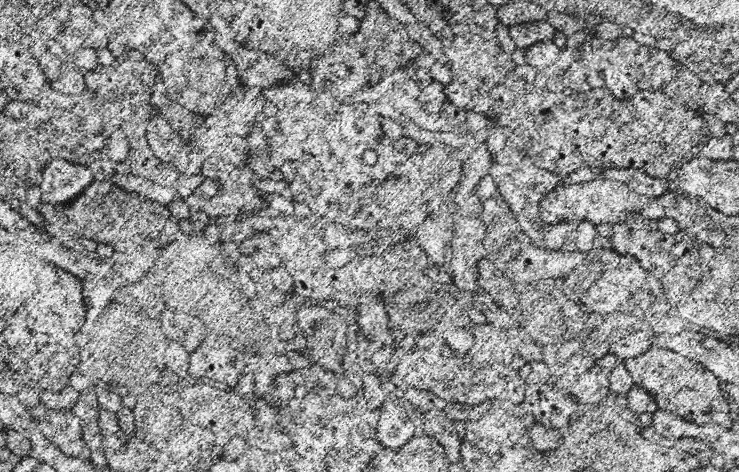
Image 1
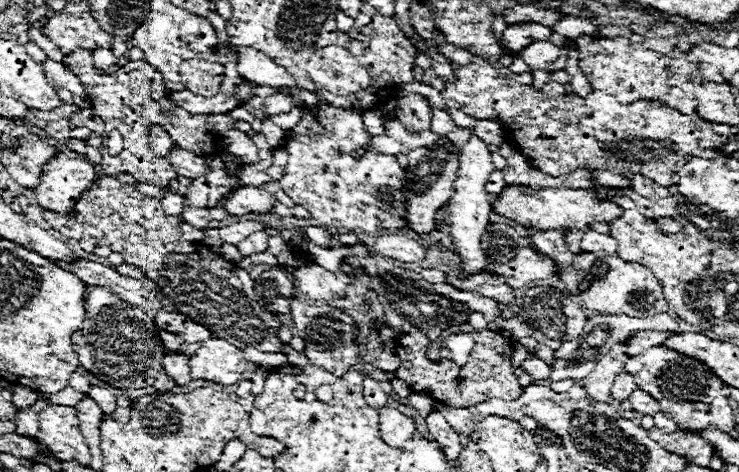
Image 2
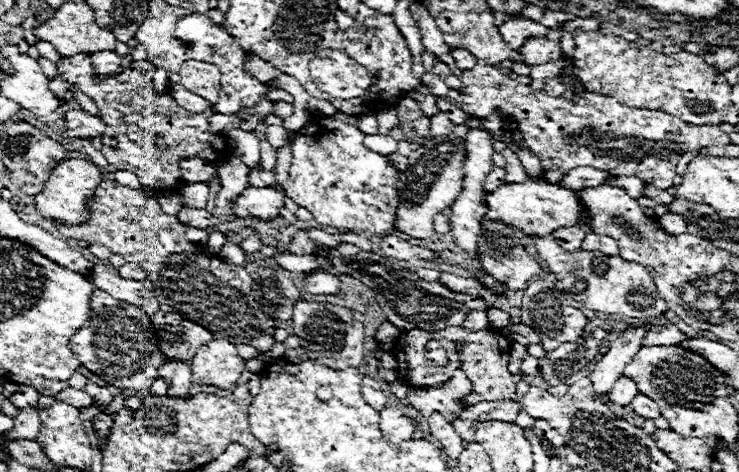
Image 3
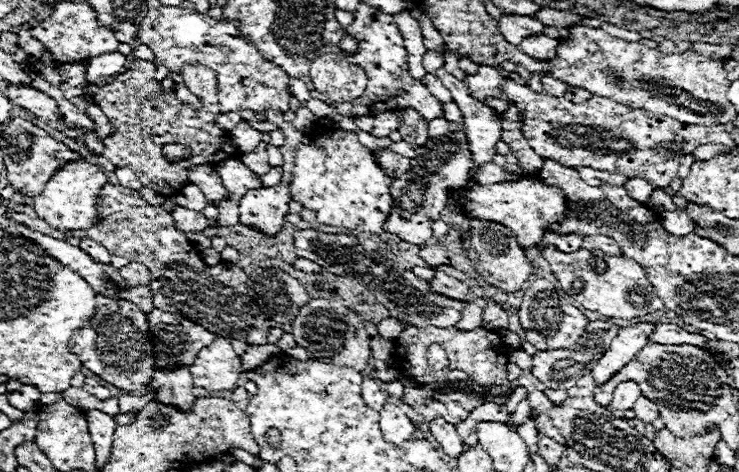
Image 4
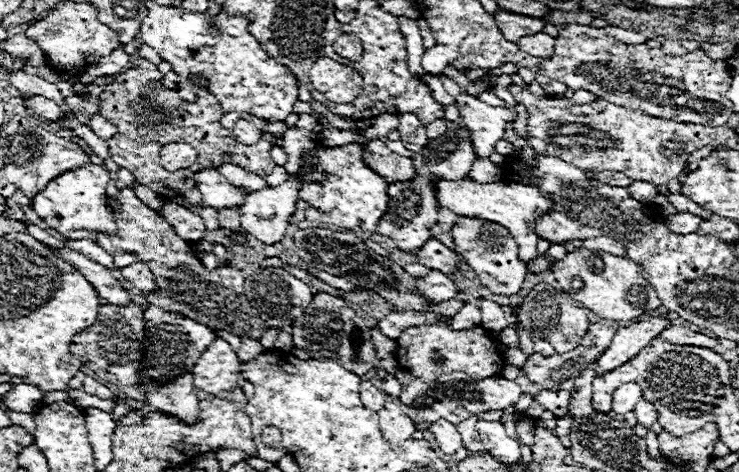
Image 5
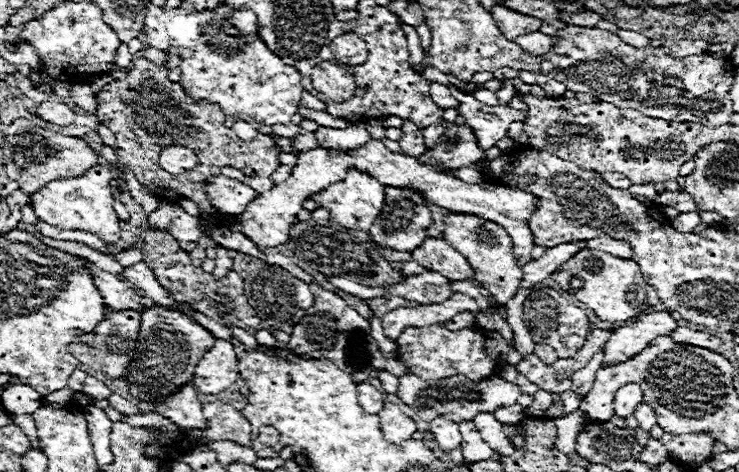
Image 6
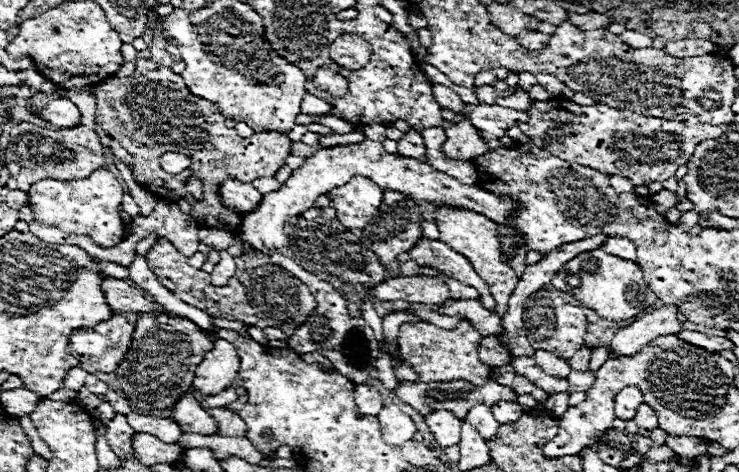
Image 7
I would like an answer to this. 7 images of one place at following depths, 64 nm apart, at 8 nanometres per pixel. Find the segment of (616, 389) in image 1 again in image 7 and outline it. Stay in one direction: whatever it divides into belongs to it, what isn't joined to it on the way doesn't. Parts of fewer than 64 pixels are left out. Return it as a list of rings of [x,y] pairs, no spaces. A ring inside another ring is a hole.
[[[624,388],[616,394],[616,404],[614,404],[614,410],[616,410],[616,418],[620,420],[632,420],[636,416],[636,408],[644,402],[642,398],[642,392],[638,388]]]

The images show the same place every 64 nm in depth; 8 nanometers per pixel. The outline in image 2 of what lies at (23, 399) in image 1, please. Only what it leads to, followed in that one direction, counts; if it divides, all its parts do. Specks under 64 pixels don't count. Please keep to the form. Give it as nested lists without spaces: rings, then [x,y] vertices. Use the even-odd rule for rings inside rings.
[[[20,388],[14,392],[14,404],[18,408],[24,408],[24,406],[32,406],[36,400],[40,398],[40,394],[36,390],[30,390],[30,388]]]

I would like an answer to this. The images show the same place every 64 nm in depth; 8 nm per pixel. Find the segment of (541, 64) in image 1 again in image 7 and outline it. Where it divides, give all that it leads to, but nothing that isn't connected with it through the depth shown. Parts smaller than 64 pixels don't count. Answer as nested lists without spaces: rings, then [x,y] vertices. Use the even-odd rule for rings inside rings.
[[[532,30],[532,32],[522,32],[522,34],[518,34],[516,40],[518,40],[524,48],[528,48],[528,50],[538,50],[538,48],[546,48],[550,36]]]

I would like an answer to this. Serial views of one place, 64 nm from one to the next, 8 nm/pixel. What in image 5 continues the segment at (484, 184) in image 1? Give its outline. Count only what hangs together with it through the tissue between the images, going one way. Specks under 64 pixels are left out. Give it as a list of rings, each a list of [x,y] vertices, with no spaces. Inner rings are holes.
[[[478,158],[470,168],[470,178],[478,184],[490,184],[490,182],[500,182],[502,172],[488,158]]]

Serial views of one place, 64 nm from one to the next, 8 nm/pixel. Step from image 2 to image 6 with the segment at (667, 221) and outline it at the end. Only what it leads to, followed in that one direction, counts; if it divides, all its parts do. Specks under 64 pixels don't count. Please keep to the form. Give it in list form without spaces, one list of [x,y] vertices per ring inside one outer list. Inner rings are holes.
[[[684,212],[680,214],[676,220],[670,222],[672,228],[676,228],[678,232],[692,232],[698,224],[700,224],[700,214],[698,212]]]

